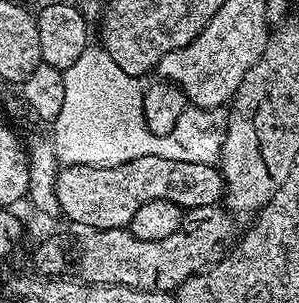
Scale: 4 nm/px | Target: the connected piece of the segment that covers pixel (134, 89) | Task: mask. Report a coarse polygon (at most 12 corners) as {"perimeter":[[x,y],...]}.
{"perimeter":[[102,46],[64,71],[61,165],[161,155],[141,81]]}

